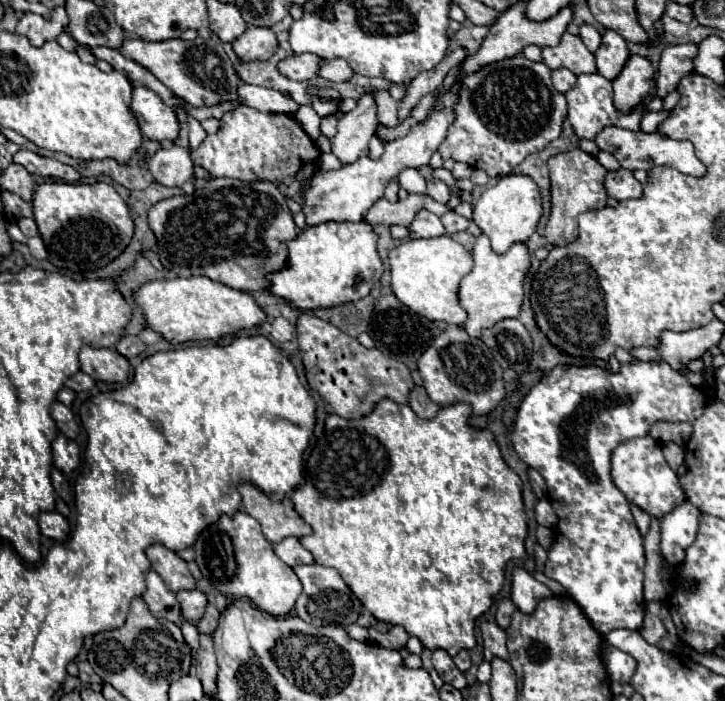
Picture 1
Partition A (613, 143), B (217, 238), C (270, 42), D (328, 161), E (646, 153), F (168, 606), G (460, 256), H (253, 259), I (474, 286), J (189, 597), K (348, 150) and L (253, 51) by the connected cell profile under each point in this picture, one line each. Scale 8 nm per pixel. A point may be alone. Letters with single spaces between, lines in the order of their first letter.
A E
B H
C L
D
F
G
I
J
K

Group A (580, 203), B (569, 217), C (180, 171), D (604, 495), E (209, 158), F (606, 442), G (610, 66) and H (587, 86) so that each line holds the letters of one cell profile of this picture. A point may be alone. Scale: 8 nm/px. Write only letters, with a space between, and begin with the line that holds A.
A B
C
D F
E
G
H

